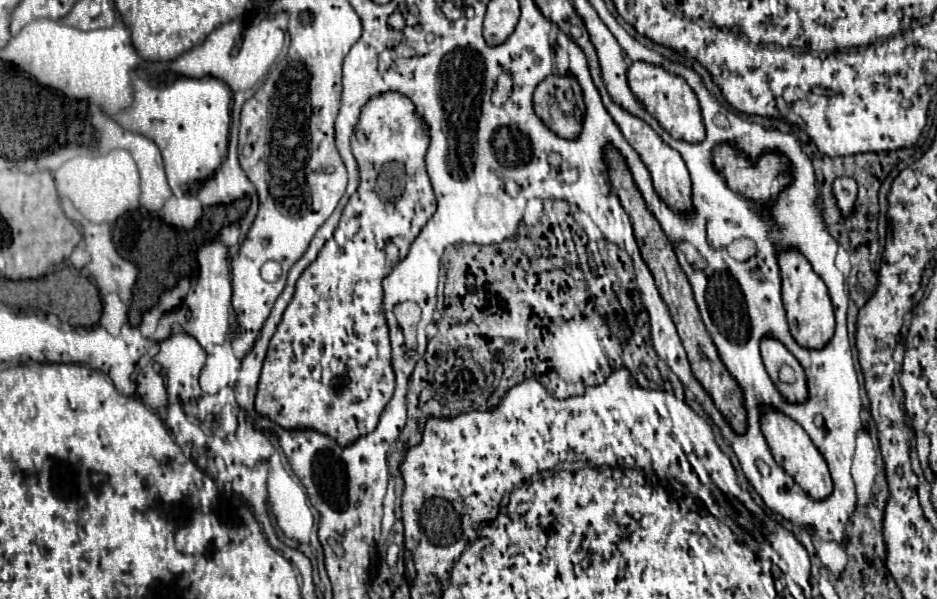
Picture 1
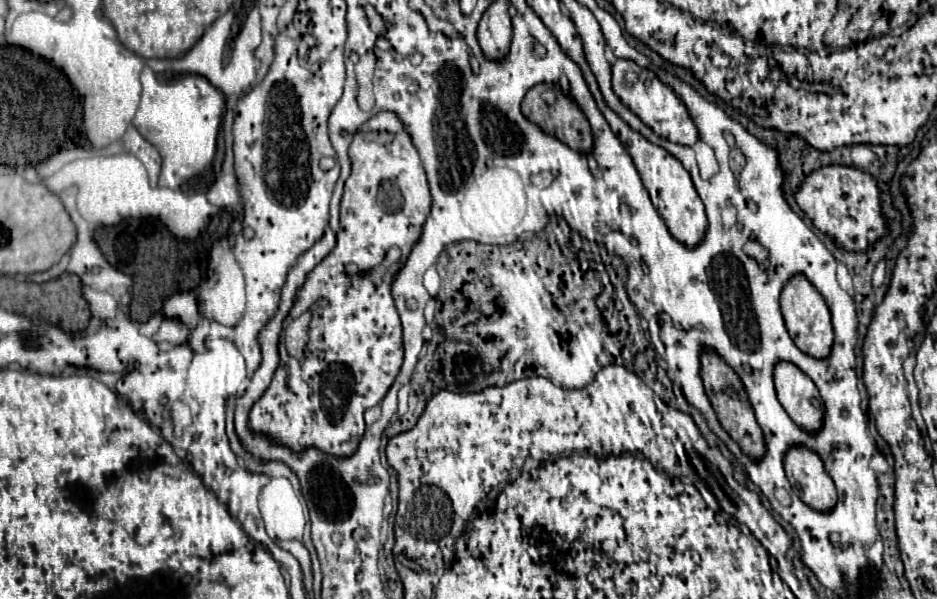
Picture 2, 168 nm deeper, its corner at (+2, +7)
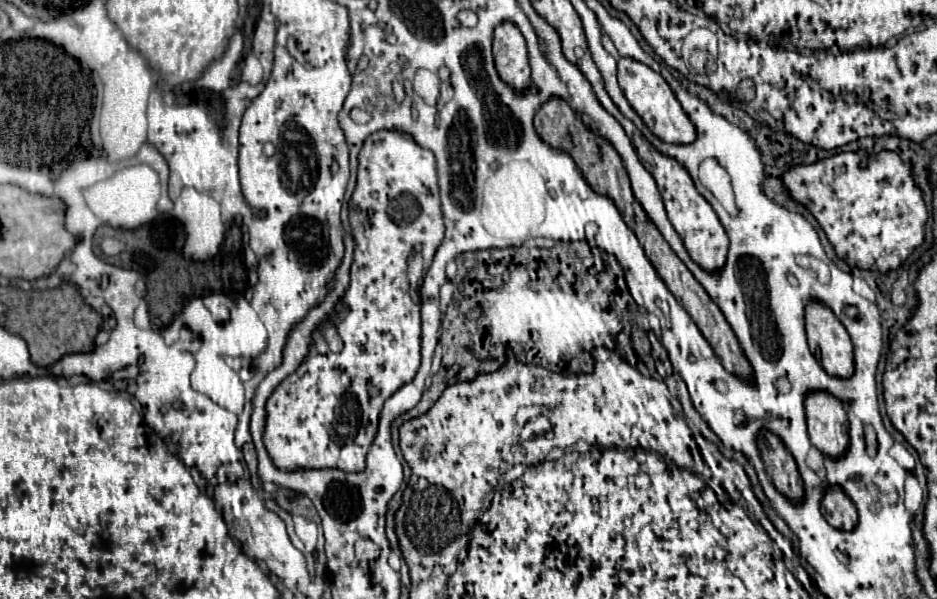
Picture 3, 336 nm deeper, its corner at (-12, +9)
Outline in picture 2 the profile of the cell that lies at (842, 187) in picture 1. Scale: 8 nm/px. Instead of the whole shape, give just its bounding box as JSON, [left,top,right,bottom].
[794,165,890,251]

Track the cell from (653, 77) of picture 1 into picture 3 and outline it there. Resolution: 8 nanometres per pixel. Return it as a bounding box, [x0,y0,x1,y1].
[618,57,696,143]

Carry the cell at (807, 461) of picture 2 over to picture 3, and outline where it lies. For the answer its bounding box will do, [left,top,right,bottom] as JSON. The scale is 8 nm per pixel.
[820,485,858,531]

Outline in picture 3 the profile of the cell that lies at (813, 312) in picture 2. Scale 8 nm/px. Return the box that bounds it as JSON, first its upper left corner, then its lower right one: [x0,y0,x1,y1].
[806,299,854,375]

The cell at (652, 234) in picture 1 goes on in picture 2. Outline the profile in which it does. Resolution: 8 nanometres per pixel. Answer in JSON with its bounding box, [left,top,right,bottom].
[702,353,766,461]

